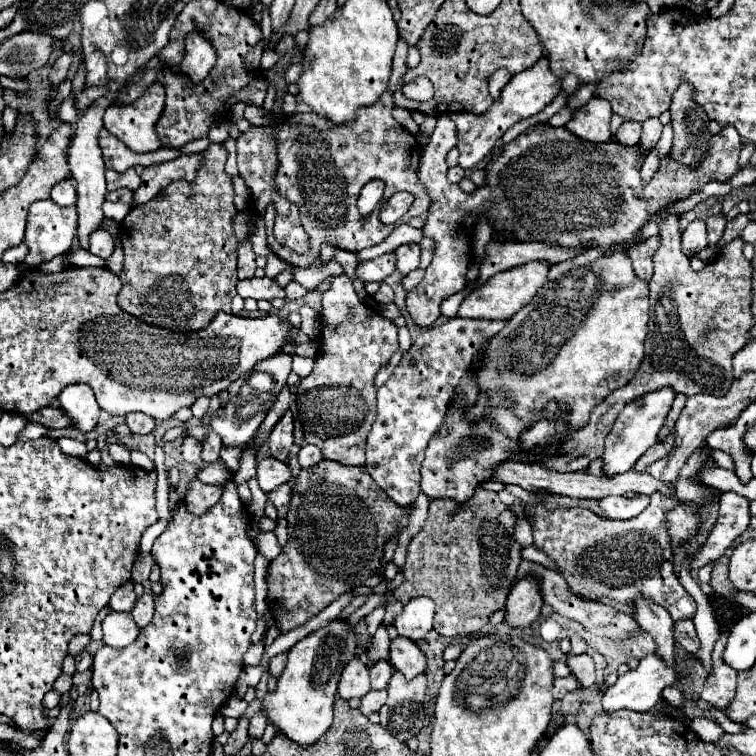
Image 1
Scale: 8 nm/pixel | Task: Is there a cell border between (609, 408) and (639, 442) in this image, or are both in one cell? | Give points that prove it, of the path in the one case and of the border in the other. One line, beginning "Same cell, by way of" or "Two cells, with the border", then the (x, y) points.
Two cells, with the border (602, 457), (606, 435), (611, 431), (620, 411), (623, 411), (623, 408), (629, 402), (653, 390), (664, 389), (665, 386), (671, 386), (676, 393)

